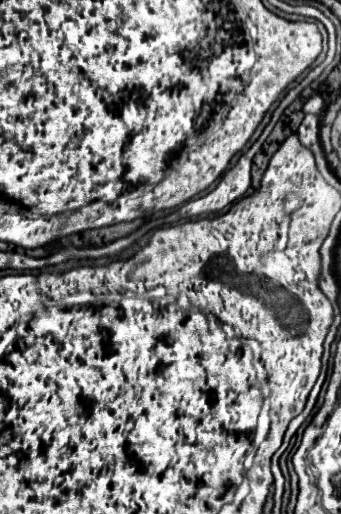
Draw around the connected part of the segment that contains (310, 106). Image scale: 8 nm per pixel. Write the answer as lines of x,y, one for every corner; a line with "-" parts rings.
316,93
316,95
312,95
310,97
310,100
304,104
304,112
318,112
318,116
322,116
321,110
324,110
324,100
319,93

